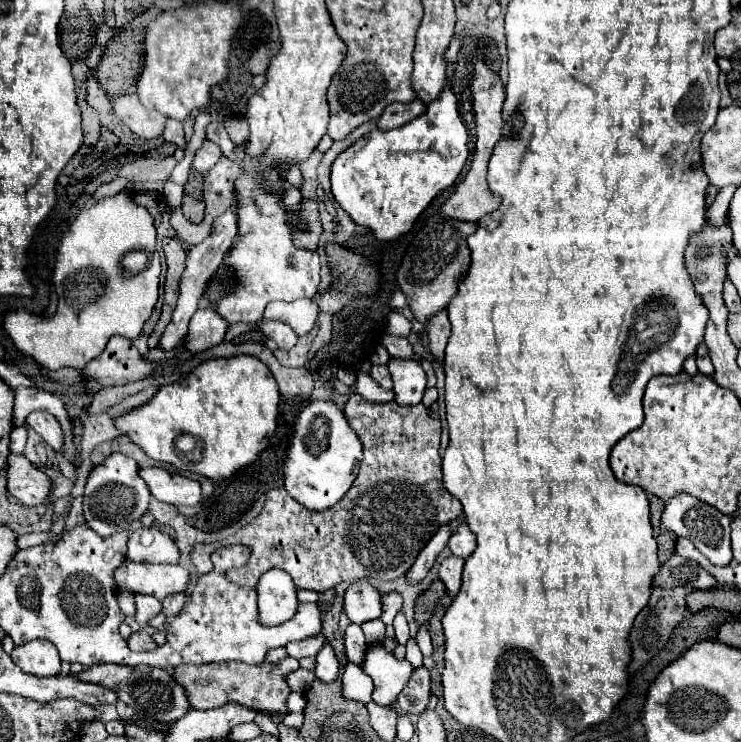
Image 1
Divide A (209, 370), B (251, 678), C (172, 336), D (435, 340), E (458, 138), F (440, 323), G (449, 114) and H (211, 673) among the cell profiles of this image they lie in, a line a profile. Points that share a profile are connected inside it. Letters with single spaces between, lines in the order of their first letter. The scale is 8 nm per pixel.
A
B H
C
D F
E G

